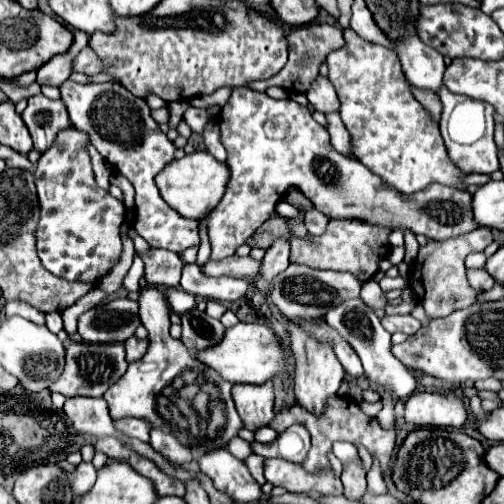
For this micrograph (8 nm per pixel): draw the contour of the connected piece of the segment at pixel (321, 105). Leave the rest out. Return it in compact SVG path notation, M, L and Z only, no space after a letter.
M318 76L318 78L312 82L310 90L306 92L306 98L310 100L310 104L312 104L316 110L320 110L320 112L324 112L324 114L330 114L330 112L340 110L338 94L336 94L336 90L334 90L334 86L332 86L332 82L330 82L328 78Z

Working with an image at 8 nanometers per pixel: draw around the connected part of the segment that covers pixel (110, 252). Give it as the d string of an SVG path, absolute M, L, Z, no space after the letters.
M76 128L62 130L36 162L34 182L40 200L36 248L42 266L58 278L98 284L120 262L124 204L98 188L86 152L88 136Z

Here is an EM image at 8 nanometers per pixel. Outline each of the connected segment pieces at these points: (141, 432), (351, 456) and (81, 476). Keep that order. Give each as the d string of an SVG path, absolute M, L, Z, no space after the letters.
M122 418L122 420L114 420L114 426L124 436L138 438L138 440L148 440L150 424L146 420L140 420L140 418Z
M336 442L332 452L336 454L336 458L340 458L342 464L348 464L348 462L354 462L358 456L358 450L354 444L348 444L348 442Z
M80 462L72 472L70 472L70 486L74 496L82 496L88 490L92 490L96 482L96 468L90 462Z

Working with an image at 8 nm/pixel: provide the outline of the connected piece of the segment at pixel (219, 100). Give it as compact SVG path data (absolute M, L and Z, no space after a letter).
M220 88L216 90L214 94L204 94L204 96L196 96L190 100L192 106L198 106L198 108L210 108L210 106L224 106L228 102L232 94L232 88Z

